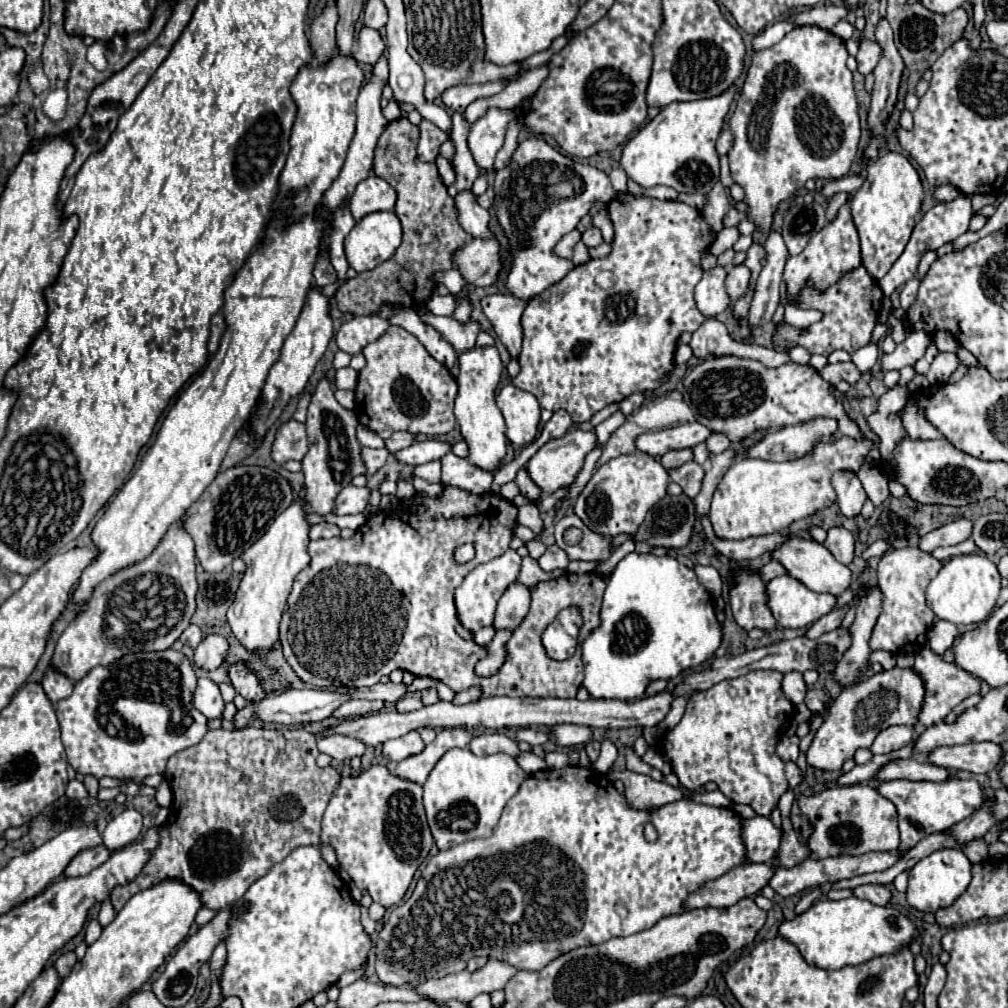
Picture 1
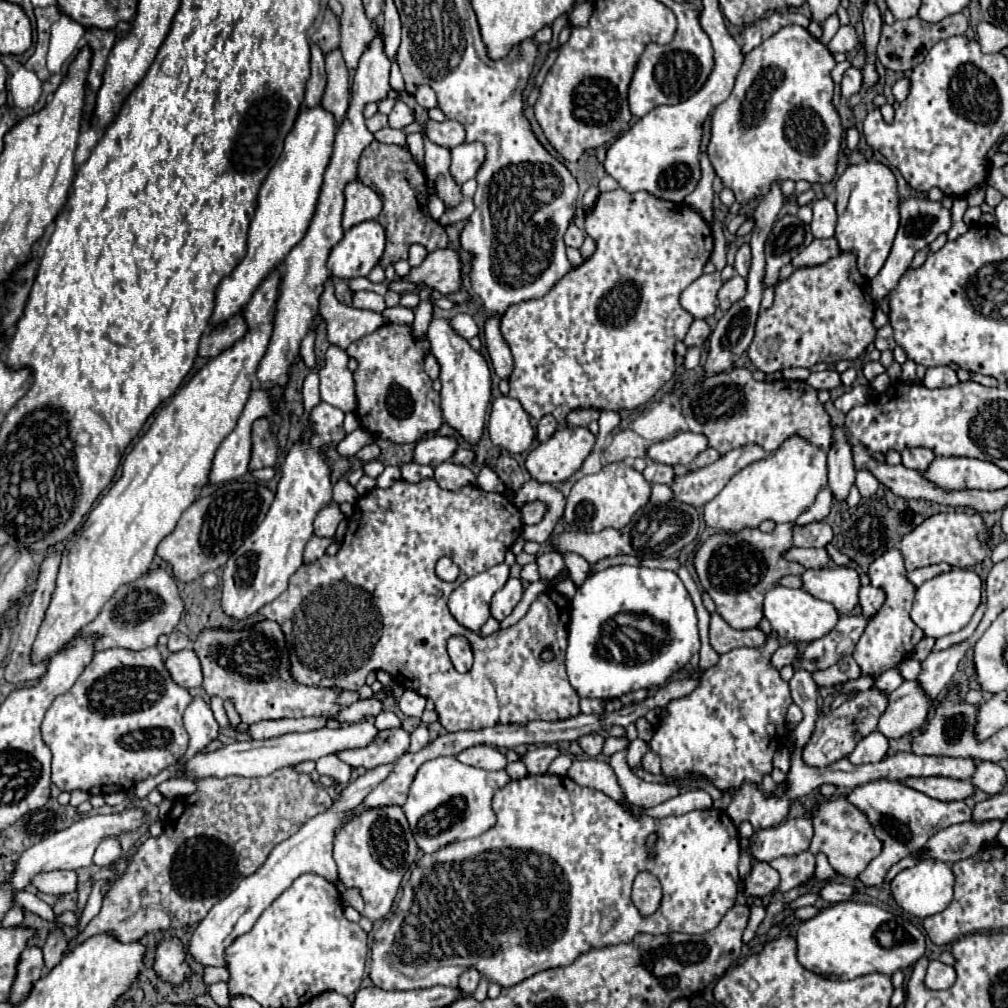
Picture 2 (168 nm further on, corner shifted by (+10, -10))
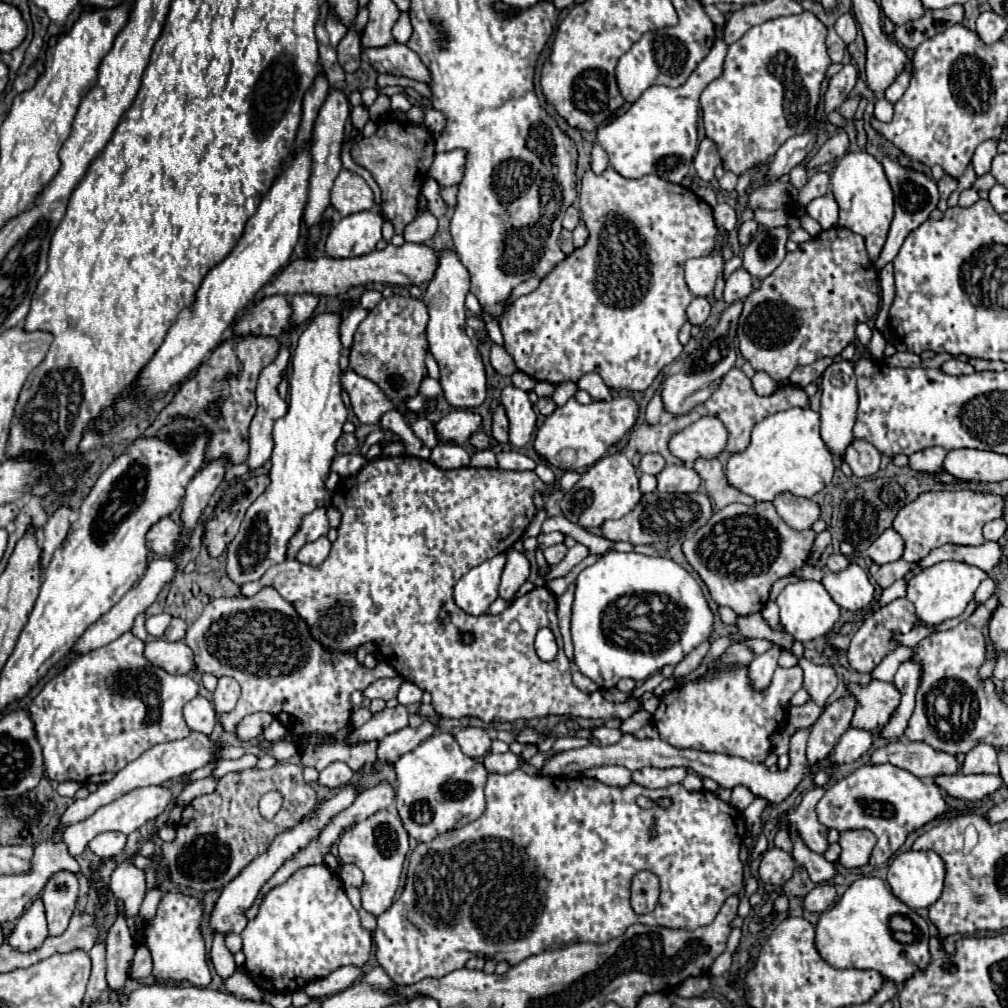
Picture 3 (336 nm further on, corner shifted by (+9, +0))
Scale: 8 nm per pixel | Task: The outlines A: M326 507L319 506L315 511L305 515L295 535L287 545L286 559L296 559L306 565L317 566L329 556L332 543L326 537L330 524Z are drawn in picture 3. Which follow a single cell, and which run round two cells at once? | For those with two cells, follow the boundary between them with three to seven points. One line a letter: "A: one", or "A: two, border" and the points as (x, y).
A: two, border (325, 536), (319, 536), (315, 540), (307, 542), (297, 552), (296, 557)

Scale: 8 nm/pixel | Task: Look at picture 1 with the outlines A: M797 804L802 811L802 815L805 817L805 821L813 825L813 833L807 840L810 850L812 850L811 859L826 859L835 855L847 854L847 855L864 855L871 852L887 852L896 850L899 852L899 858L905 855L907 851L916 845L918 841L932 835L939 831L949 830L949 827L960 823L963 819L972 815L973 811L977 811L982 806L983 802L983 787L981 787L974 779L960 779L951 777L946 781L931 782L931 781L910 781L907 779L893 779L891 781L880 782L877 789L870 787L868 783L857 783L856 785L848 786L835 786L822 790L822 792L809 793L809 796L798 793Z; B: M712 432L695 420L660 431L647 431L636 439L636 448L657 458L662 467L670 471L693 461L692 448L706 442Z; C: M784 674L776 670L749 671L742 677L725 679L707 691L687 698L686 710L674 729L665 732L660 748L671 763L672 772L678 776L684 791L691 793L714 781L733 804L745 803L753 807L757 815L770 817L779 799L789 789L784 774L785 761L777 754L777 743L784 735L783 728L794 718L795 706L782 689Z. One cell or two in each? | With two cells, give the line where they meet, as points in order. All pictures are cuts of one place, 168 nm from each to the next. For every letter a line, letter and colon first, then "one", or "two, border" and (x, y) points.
A: two, border (876, 790), (887, 798), (895, 808), (899, 843), (894, 849)
B: two, border (691, 449), (686, 447), (668, 450), (657, 458)
C: one

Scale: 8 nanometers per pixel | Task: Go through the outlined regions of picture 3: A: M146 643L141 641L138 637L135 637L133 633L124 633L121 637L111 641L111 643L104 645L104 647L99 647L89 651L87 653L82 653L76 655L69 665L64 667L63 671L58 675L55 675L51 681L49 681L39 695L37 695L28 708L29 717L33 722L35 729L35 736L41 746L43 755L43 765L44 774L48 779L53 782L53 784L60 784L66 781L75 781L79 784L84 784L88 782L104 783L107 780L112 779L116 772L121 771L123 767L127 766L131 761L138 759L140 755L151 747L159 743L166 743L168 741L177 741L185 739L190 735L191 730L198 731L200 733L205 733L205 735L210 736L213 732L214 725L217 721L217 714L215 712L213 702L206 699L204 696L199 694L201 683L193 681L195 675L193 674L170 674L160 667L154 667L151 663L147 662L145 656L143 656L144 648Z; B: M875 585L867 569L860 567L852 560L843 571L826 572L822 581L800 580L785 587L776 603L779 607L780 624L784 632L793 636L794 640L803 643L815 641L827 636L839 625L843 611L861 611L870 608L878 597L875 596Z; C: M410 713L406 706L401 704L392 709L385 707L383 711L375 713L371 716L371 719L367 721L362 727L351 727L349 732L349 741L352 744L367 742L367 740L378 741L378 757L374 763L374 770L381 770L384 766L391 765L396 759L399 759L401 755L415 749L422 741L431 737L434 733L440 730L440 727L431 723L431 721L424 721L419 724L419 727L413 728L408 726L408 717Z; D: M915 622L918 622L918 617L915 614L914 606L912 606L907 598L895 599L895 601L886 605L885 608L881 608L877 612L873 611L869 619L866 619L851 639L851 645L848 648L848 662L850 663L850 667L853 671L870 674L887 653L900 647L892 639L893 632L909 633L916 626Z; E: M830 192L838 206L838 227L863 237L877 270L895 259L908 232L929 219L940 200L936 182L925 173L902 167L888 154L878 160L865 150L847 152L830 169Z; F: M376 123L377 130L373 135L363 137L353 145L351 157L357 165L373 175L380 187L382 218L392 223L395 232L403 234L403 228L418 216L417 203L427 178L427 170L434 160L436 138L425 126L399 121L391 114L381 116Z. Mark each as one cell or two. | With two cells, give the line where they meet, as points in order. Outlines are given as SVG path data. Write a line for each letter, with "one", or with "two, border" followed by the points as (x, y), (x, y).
A: two, border (199, 695), (194, 696), (182, 708), (184, 721), (192, 729)
B: two, border (820, 582), (831, 597), (842, 611)
C: two, border (408, 726), (386, 734), (378, 742)
D: one
E: two, border (880, 160), (880, 165), (893, 194), (893, 215), (882, 248), (874, 263)
F: one

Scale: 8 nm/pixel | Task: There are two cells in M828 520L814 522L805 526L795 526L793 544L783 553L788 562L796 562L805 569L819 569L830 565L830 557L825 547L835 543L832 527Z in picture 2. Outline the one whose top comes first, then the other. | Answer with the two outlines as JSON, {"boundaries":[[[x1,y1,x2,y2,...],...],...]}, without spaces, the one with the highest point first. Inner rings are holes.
{"boundaries":[[[828,520,814,522,805,526,795,526,793,544,795,547,809,549,825,549,829,543,835,543,832,527]],[[794,544,784,551,783,558,788,562,796,562,805,569,819,569,831,563,828,551,825,549,800,548]]]}

